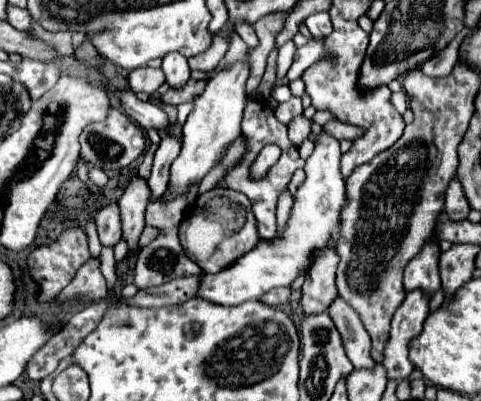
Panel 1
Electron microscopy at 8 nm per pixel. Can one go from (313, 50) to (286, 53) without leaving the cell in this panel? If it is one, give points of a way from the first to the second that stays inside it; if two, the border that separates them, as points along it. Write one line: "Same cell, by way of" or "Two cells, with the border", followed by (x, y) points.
Two cells, with the border (286, 81), (287, 72), (288, 69), (290, 69), (290, 65), (292, 65), (293, 63), (294, 53), (296, 52), (297, 48)

